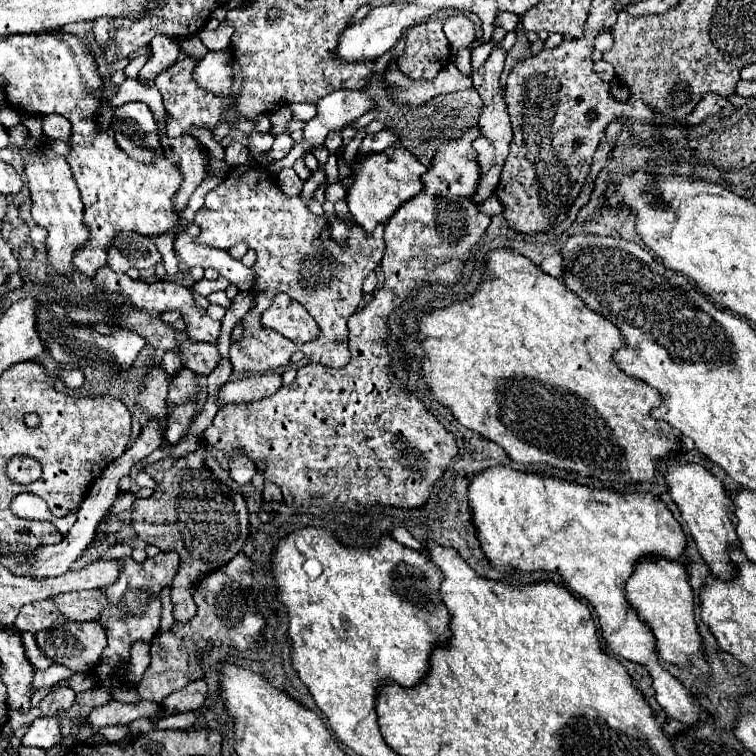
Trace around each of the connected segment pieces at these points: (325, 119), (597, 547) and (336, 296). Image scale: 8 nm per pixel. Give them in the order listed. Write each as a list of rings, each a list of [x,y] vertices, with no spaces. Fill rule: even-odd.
[[[335,90],[329,96],[321,98],[321,102],[317,102],[317,116],[311,122],[307,122],[305,128],[303,128],[304,141],[294,144],[289,154],[279,162],[276,161],[272,165],[271,170],[269,166],[269,172],[277,175],[281,169],[292,167],[294,162],[302,158],[304,154],[312,152],[317,148],[324,148],[325,138],[331,130],[341,130],[347,122],[355,122],[359,116],[363,116],[365,112],[369,112],[373,106],[375,106],[375,100],[365,90]]]
[[[495,466],[487,468],[483,474],[473,478],[469,486],[469,504],[473,510],[473,522],[477,526],[481,550],[485,552],[493,568],[501,572],[507,572],[511,568],[523,574],[531,574],[535,570],[559,574],[561,580],[573,592],[577,592],[581,598],[593,604],[601,620],[601,634],[607,646],[613,650],[613,654],[623,656],[629,662],[647,666],[653,678],[653,688],[657,692],[655,698],[665,710],[665,714],[683,724],[699,722],[701,708],[693,704],[691,694],[683,688],[683,684],[667,670],[663,670],[655,652],[655,636],[649,630],[649,624],[639,620],[635,608],[627,602],[625,596],[625,582],[629,580],[629,576],[635,570],[635,564],[641,558],[661,556],[677,564],[687,564],[685,534],[679,522],[673,518],[673,514],[661,500],[655,500],[651,494],[617,494],[611,490],[587,488],[571,480],[557,480],[547,478],[543,474],[525,474],[507,466]]]
[[[247,162],[245,166],[233,168],[227,178],[205,196],[205,204],[197,210],[193,222],[201,226],[201,234],[195,238],[197,244],[201,242],[211,248],[229,250],[231,246],[245,242],[257,252],[257,262],[253,266],[257,280],[251,290],[255,306],[243,316],[243,338],[231,344],[229,358],[233,372],[265,372],[283,368],[297,350],[303,350],[311,362],[319,362],[329,368],[343,368],[349,362],[347,320],[363,300],[363,280],[383,258],[385,226],[377,226],[373,234],[365,234],[359,226],[351,226],[347,246],[339,248],[331,240],[331,224],[327,222],[327,216],[317,218],[301,198],[285,196],[267,168],[259,162]],[[279,292],[289,294],[313,316],[321,330],[313,342],[295,344],[261,326],[259,320],[263,312]]]

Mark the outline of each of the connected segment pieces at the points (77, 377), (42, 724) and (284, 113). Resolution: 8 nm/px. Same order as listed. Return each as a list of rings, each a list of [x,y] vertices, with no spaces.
[[[73,368],[73,370],[59,370],[59,380],[67,386],[67,388],[81,388],[83,386],[83,372]]]
[[[39,718],[35,720],[25,736],[23,736],[23,746],[37,746],[49,750],[51,746],[61,742],[61,732],[59,732],[59,720],[57,718]]]
[[[279,106],[279,108],[271,114],[271,124],[273,124],[271,134],[273,134],[273,136],[283,134],[283,132],[287,130],[287,126],[289,126],[289,122],[291,122],[291,120],[293,120],[291,110],[289,110],[287,106]]]

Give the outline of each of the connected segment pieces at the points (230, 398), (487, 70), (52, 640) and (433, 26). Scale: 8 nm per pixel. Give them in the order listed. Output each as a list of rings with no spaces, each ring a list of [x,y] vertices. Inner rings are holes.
[[[271,372],[271,374],[255,374],[243,380],[227,382],[221,392],[219,392],[219,404],[243,404],[243,402],[253,402],[259,398],[265,398],[273,392],[277,392],[283,386],[281,374]]]
[[[493,50],[491,56],[485,60],[485,64],[477,72],[473,72],[473,76],[471,76],[475,90],[479,92],[479,96],[483,100],[483,110],[481,110],[481,116],[477,120],[479,136],[473,140],[473,148],[477,152],[475,160],[477,160],[479,172],[481,172],[479,184],[477,184],[475,194],[473,194],[475,204],[483,204],[495,192],[503,160],[509,154],[511,122],[509,122],[509,114],[507,114],[507,104],[505,104],[505,98],[503,98],[503,86],[499,84],[499,76],[503,72],[503,60],[505,60],[505,50]]]
[[[69,622],[69,626],[41,630],[35,638],[45,656],[73,672],[95,668],[107,646],[105,628],[99,622]]]
[[[427,20],[407,30],[405,54],[397,58],[399,70],[417,80],[433,80],[439,70],[447,64],[449,42],[439,20]]]

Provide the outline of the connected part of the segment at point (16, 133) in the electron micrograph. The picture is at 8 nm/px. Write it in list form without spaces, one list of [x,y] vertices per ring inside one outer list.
[[[17,124],[17,126],[9,128],[9,138],[11,138],[11,144],[13,144],[13,146],[17,146],[17,148],[21,148],[21,146],[25,144],[27,136],[29,136],[29,130],[27,130],[23,124]]]

